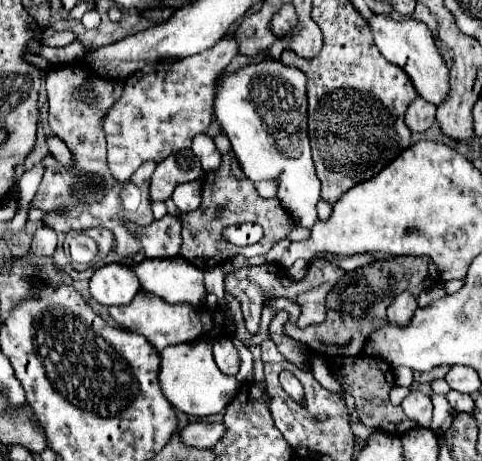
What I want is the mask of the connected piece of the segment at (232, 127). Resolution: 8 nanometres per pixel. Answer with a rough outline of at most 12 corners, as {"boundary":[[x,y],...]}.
{"boundary":[[279,61],[221,77],[215,117],[247,179],[311,229],[321,199],[307,77]]}

